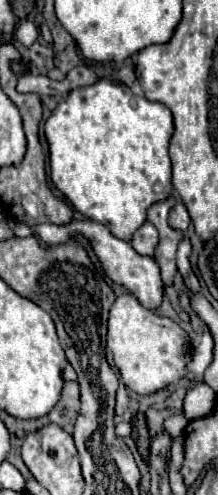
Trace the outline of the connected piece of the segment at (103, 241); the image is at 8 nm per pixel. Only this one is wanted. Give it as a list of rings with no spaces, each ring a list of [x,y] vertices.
[[[73,220],[69,224],[75,232],[75,236],[85,236],[95,252],[95,256],[99,258],[105,274],[115,282],[125,286],[145,308],[155,310],[161,304],[163,298],[163,282],[161,282],[161,274],[159,274],[159,266],[155,264],[155,260],[151,256],[141,256],[133,250],[133,246],[125,240],[115,238],[105,226],[93,222],[93,220]]]

